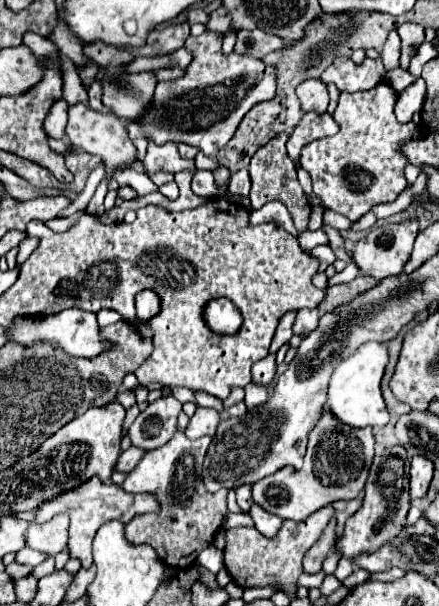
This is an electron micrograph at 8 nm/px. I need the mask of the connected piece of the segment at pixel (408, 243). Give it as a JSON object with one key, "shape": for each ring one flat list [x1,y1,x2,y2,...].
{"shape":[[406,220,402,224,386,224,386,226,378,226,378,228,374,226,366,238,356,242,354,252,352,252,352,260,358,266,362,276,372,276,376,282,380,282,382,278,400,274,404,264,410,258,410,250,412,250,416,234,418,234,416,220]]}

